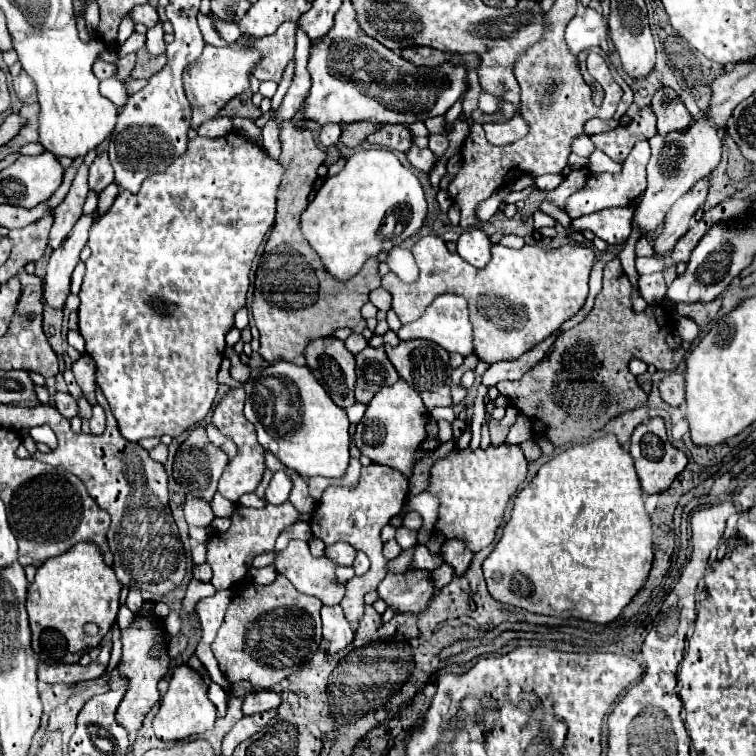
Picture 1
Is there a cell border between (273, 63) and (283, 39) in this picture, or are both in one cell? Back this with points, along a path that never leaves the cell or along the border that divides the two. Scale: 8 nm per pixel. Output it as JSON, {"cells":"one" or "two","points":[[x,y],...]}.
{"cells":"one","points":[[281,52]]}

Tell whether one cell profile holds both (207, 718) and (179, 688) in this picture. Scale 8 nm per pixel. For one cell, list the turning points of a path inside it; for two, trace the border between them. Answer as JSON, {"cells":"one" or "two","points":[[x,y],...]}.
{"cells":"one","points":[[192,702]]}

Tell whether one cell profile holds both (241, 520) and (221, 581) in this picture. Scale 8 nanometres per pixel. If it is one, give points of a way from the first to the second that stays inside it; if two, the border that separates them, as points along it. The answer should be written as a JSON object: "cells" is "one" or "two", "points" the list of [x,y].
{"cells":"one","points":[[240,558]]}

